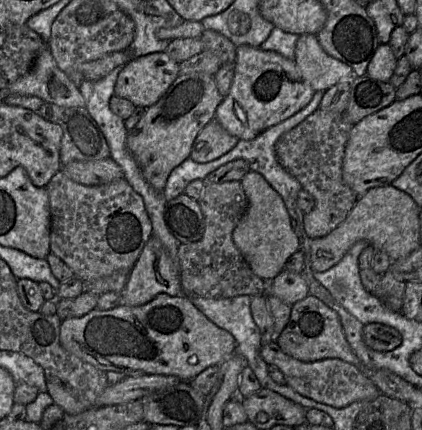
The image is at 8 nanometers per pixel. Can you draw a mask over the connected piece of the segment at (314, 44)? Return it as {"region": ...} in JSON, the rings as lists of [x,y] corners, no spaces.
{"region":[[[299,35],[294,53],[293,60],[303,79],[315,92],[326,91],[338,82],[357,78],[351,67],[323,50],[316,35]]]}

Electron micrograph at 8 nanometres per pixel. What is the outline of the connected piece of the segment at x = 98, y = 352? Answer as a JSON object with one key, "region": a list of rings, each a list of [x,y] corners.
{"region":[[[158,294],[142,306],[120,304],[111,310],[94,309],[80,318],[63,320],[60,343],[66,351],[104,372],[121,373],[125,377],[171,375],[182,382],[190,382],[208,367],[219,366],[237,348],[233,335],[210,321],[188,297],[167,294]]]}

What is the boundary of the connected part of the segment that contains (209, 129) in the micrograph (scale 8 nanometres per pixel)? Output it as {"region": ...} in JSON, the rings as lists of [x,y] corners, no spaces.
{"region":[[[213,119],[195,138],[189,158],[197,163],[211,162],[232,150],[238,142],[237,137],[229,134],[218,121]]]}

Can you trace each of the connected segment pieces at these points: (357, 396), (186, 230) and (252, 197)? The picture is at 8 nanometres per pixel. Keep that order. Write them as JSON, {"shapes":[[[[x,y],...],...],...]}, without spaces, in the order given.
{"shapes":[[[[276,342],[262,345],[260,356],[269,366],[276,366],[283,372],[288,386],[301,395],[326,405],[344,408],[354,402],[372,401],[382,394],[358,367],[340,359],[303,362],[285,354]]],[[[182,193],[165,206],[165,222],[181,243],[200,240],[204,233],[204,217],[198,201]]],[[[249,171],[240,183],[248,207],[232,233],[233,242],[253,273],[271,282],[285,269],[288,259],[300,249],[299,238],[292,229],[283,199],[261,174]]]]}

